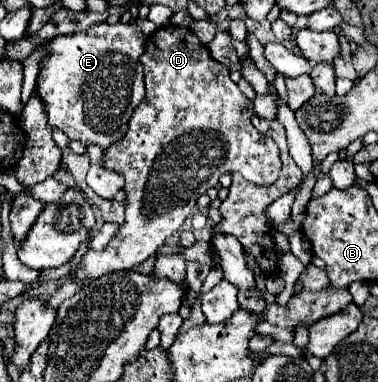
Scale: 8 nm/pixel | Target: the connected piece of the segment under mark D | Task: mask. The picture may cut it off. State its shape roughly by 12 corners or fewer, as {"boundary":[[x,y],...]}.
{"boundary":[[159,27],[145,101],[103,165],[125,223],[77,279],[137,269],[223,173],[277,145],[191,29]]}

